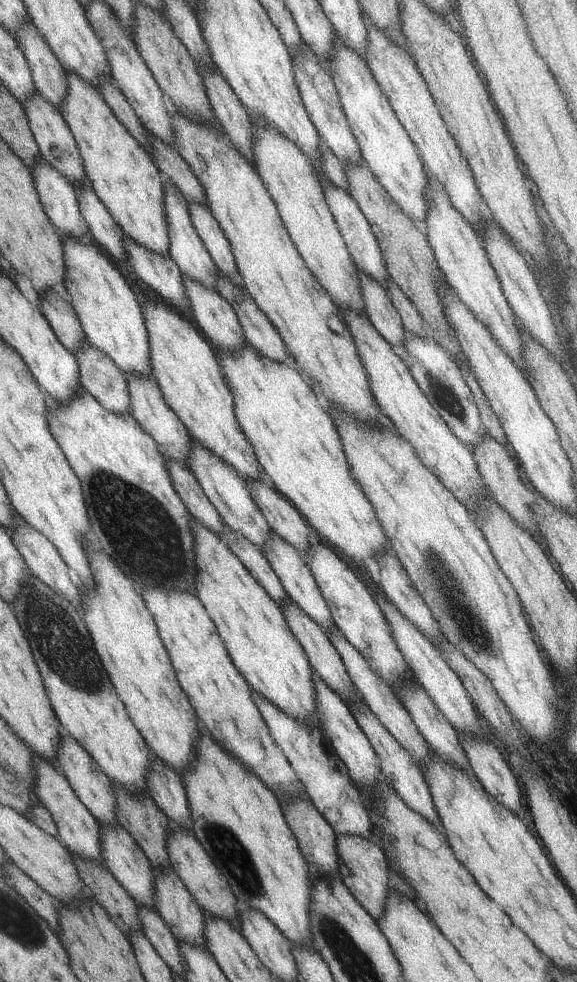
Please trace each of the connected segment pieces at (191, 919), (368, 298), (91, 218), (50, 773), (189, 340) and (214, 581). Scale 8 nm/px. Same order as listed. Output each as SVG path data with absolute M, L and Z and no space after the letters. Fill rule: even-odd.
M170 866L153 867L153 879L155 884L155 910L164 919L172 934L178 941L184 941L206 949L204 938L206 916L197 903L197 900L181 881L181 878Z
M358 270L357 274L367 319L384 337L384 340L387 340L394 350L403 355L403 340L406 330L387 290L366 273Z
M90 185L75 186L81 217L88 223L88 236L116 260L127 261L125 232L116 224L108 209Z
M34 756L34 773L35 793L39 798L40 804L44 805L48 812L52 815L56 823L58 834L57 838L71 852L71 854L84 857L93 861L101 862L101 844L100 844L100 829L99 820L80 802L76 796L74 789L66 780L66 777L57 767L56 762L48 759L40 759Z
M142 300L141 304L148 331L151 374L166 404L188 429L192 439L230 464L246 480L258 479L259 462L236 418L233 394L225 381L216 348L188 317L166 302L146 304Z
M194 518L191 528L197 566L194 594L212 618L230 660L254 694L267 698L295 721L319 725L313 670L305 649L288 628L280 604L272 600L220 536Z

